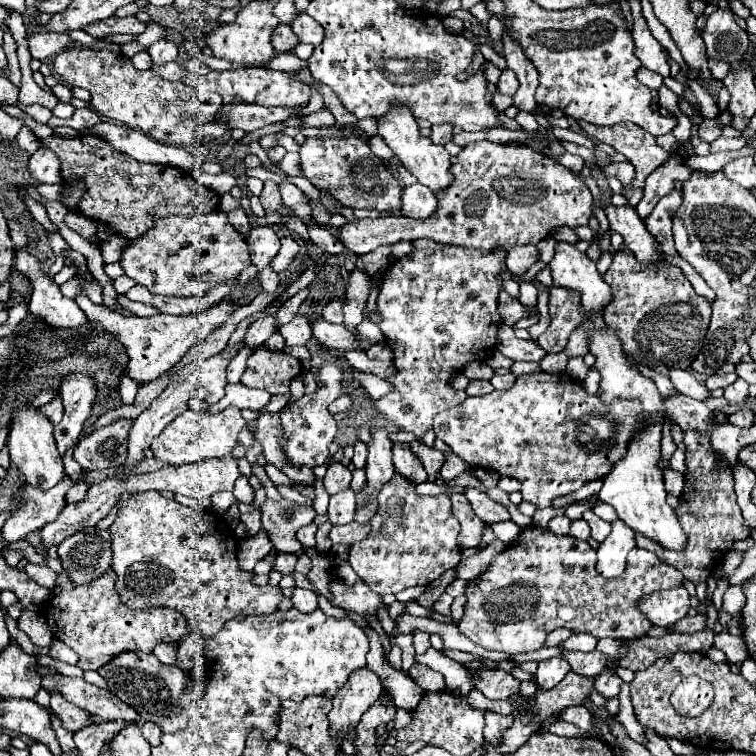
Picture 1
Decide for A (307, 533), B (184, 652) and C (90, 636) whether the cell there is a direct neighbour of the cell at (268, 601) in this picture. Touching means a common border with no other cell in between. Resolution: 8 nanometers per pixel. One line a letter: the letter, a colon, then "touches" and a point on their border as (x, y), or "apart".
A: apart
B: touches (200, 632)
C: touches (148, 607)

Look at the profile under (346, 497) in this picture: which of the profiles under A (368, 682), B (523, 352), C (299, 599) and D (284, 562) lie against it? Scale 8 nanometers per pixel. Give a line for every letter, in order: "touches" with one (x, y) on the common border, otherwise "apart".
A: apart
B: apart
C: apart
D: apart

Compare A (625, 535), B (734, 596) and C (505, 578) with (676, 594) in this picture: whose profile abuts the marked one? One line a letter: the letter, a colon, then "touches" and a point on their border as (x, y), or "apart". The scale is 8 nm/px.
A: apart
B: apart
C: touches (649, 592)

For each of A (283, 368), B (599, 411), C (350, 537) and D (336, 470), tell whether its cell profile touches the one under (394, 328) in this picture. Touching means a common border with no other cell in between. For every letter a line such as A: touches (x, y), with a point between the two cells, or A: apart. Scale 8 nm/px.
A: apart
B: touches (447, 409)
C: apart
D: apart

